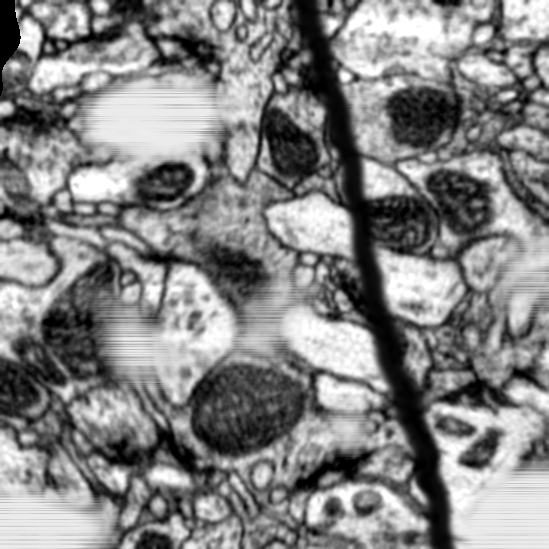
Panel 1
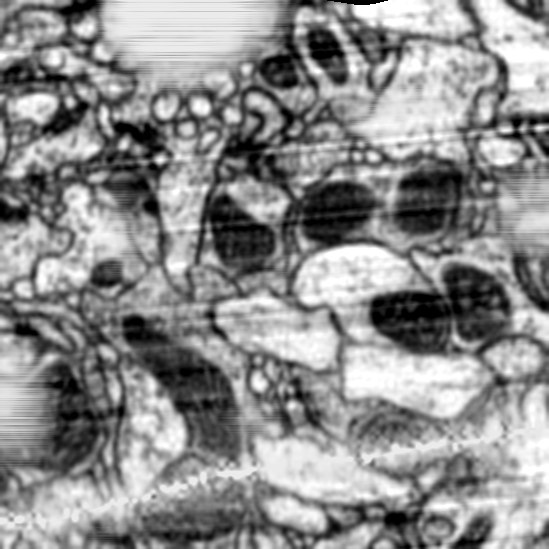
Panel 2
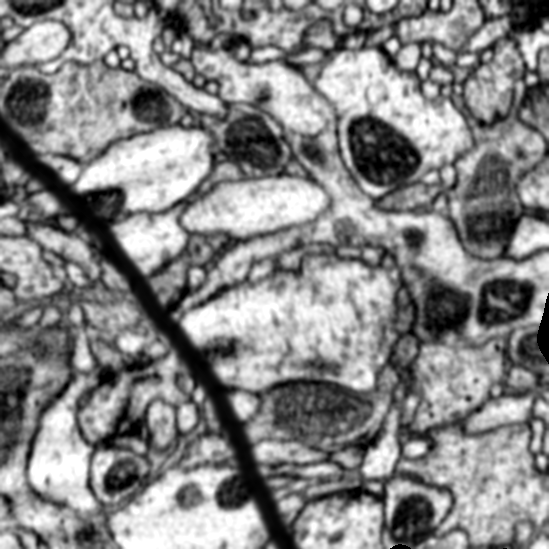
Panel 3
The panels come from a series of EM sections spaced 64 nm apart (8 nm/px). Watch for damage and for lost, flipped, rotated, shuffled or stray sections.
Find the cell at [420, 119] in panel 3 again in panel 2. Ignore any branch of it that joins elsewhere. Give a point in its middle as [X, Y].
[100, 232]

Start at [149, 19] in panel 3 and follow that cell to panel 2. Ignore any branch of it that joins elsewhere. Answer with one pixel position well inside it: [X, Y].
[424, 109]

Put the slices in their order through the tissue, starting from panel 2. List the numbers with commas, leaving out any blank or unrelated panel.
2, 1, 3

